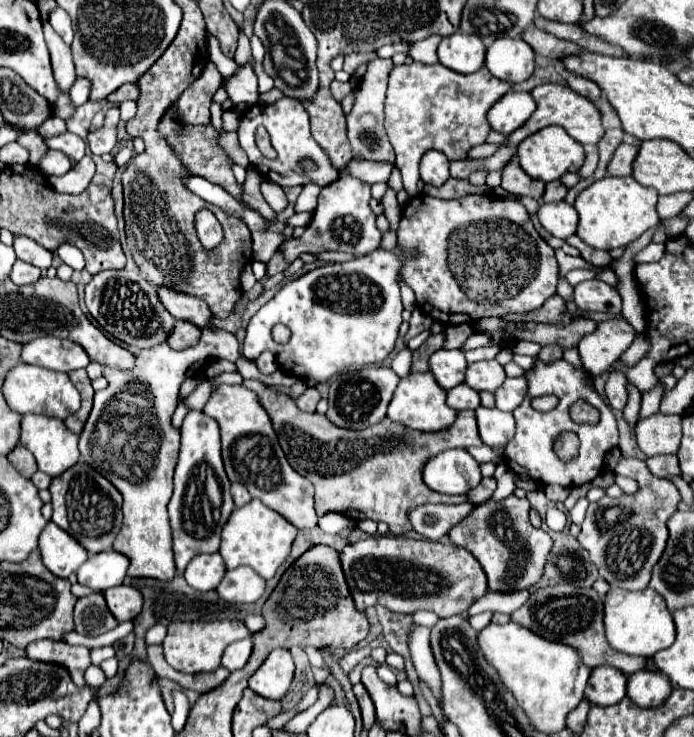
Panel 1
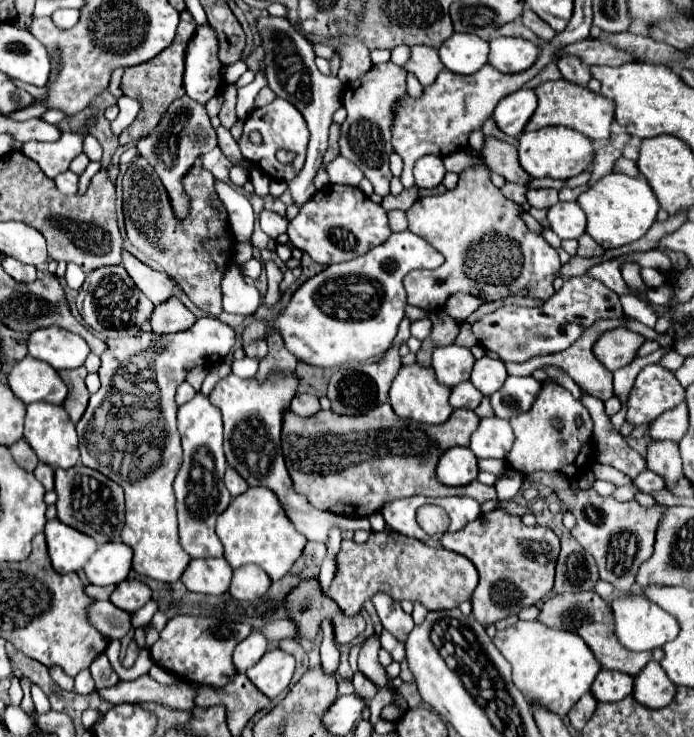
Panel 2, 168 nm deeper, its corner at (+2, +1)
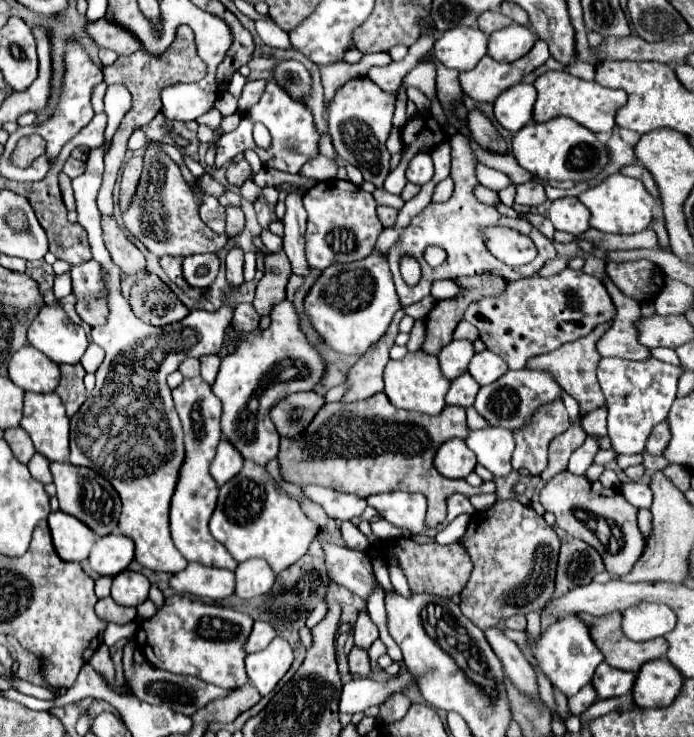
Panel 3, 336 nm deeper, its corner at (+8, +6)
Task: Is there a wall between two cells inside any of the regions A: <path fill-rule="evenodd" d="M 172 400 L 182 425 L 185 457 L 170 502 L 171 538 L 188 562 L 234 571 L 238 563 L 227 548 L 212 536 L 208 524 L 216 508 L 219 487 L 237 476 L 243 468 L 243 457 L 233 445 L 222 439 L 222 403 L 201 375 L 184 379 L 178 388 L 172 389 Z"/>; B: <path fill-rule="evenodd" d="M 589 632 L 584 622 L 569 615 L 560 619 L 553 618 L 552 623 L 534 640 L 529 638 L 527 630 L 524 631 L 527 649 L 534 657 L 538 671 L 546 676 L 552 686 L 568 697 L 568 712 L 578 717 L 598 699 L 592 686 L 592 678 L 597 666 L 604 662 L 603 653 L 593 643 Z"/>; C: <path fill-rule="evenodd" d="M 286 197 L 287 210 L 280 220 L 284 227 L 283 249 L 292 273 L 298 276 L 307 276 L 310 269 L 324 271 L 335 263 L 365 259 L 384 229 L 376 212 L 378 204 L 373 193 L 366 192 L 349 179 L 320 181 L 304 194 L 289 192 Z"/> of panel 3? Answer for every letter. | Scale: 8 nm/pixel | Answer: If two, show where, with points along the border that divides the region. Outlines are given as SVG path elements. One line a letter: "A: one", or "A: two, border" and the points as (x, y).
A: two, border (222, 439), (216, 446), (215, 454), (209, 465), (209, 474), (218, 487)
B: two, border (591, 684), (585, 685), (575, 694), (568, 697)
C: two, border (304, 194), (301, 198), (307, 215), (303, 236), (304, 250), (305, 259), (310, 268)

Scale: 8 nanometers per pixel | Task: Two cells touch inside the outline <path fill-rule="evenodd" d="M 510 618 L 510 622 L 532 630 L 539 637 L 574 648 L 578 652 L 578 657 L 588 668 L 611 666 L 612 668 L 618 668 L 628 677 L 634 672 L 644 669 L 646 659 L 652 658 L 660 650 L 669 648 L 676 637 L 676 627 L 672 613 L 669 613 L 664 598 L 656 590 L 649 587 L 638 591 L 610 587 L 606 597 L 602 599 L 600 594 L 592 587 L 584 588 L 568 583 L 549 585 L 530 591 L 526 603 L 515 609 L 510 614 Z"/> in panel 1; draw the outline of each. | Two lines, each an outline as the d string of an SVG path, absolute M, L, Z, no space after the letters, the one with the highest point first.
M560 583L530 591L526 603L515 609L510 618L510 622L532 630L539 637L574 648L588 668L611 666L630 677L630 674L644 669L646 665L646 659L642 656L623 654L609 646L604 630L604 599L592 587Z
M610 587L604 597L604 630L611 648L631 656L652 658L660 650L669 648L676 637L676 627L661 594L652 588L631 591Z

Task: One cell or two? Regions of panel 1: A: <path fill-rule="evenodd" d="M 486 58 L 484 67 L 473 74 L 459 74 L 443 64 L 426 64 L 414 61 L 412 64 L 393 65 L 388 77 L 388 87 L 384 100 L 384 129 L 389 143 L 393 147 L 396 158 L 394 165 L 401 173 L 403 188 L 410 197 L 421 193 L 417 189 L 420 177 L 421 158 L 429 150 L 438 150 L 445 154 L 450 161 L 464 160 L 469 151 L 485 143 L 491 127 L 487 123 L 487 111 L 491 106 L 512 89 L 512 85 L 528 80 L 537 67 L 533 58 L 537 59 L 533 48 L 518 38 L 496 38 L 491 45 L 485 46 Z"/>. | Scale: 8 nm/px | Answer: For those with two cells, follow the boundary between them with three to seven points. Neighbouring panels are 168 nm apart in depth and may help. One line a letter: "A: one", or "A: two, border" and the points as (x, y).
A: two, border (483, 67), (493, 76), (512, 84)

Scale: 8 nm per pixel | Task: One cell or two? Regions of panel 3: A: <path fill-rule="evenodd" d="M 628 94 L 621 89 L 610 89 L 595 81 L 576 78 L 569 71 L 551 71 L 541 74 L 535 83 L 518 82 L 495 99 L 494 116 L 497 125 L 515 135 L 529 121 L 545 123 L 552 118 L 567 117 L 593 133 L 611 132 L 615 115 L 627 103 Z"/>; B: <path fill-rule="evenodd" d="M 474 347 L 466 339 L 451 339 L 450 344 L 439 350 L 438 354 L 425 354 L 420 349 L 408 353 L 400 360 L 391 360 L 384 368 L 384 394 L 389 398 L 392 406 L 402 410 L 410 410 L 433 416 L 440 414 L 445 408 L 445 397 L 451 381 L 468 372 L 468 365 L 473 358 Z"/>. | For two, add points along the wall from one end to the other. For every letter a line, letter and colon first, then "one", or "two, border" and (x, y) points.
A: two, border (534, 83), (533, 87), (536, 96), (532, 108), (532, 120)
B: two, border (436, 355), (440, 372), (450, 381)

